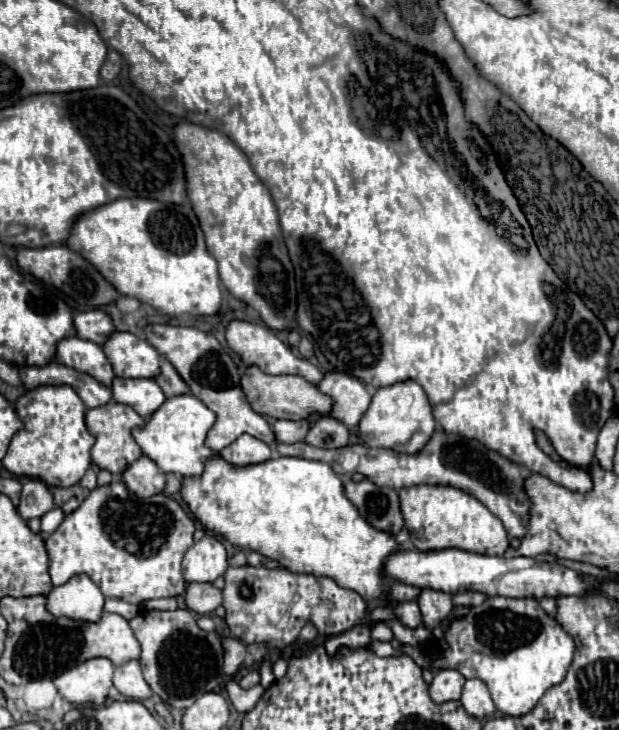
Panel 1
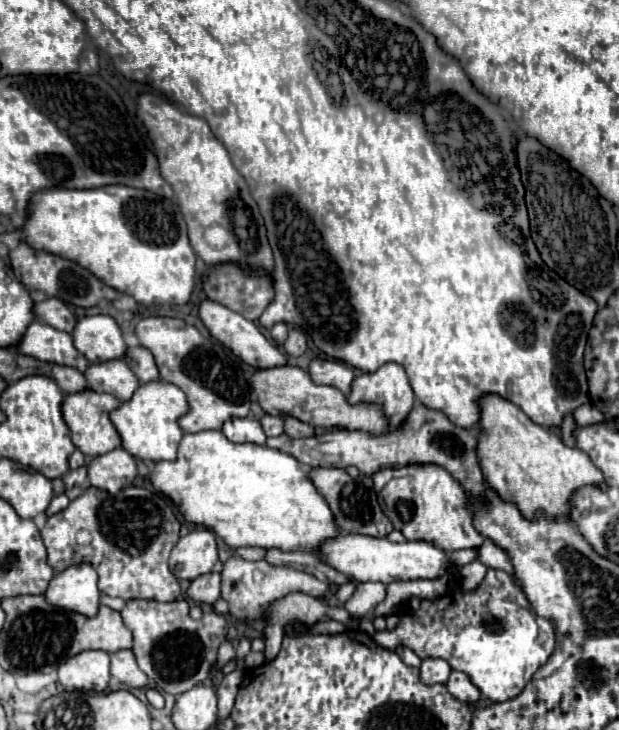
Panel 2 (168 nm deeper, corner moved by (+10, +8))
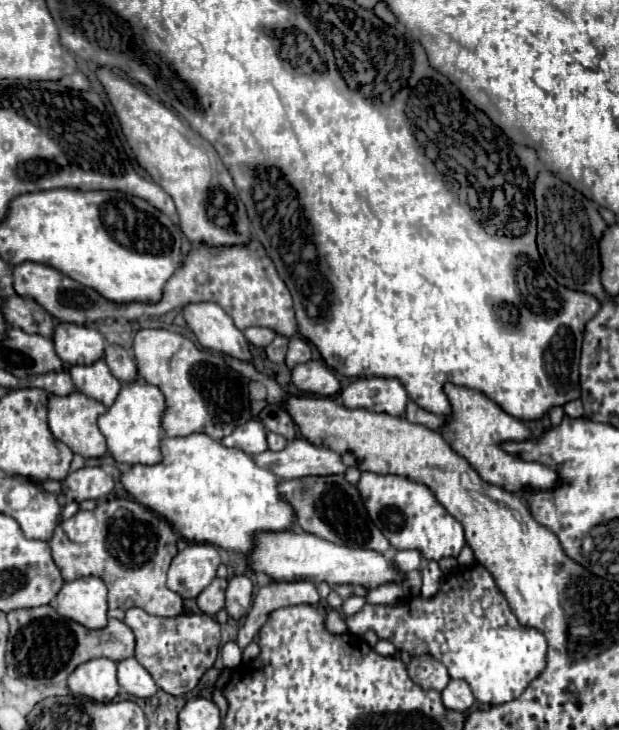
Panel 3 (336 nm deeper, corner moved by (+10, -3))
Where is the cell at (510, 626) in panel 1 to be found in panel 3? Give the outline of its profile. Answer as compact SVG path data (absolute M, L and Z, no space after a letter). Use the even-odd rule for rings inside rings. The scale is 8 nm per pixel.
M474 565L472 569L468 569L466 575L448 577L448 589L444 581L440 591L432 599L416 597L406 603L398 603L394 607L366 603L360 613L346 617L346 625L356 635L364 635L368 629L374 629L380 639L390 641L400 651L408 651L412 657L430 653L448 669L448 675L452 679L464 679L470 685L474 697L480 703L488 705L502 705L512 699L518 699L524 693L524 689L530 685L530 681L536 679L546 667L546 651L548 651L546 637L538 629L524 627L518 623L506 597L498 589L494 577L482 565Z

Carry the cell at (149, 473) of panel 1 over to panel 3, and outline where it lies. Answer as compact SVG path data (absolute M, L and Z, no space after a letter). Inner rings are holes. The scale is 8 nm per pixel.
M84 467L80 471L68 473L62 481L66 499L84 501L84 499L102 499L114 491L114 477L102 467Z

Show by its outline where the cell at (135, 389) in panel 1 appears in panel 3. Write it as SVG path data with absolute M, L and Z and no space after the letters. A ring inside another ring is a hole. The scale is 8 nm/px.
M104 359L96 361L94 365L72 367L70 375L76 385L76 391L80 391L82 395L86 395L90 399L104 403L106 407L114 405L114 401L122 389L122 383L110 373Z

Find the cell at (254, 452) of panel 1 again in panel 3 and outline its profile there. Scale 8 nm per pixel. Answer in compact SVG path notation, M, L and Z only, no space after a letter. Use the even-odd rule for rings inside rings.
M254 419L244 423L244 427L236 427L228 437L222 439L222 443L226 447L242 449L250 455L258 455L258 453L264 453L268 449L264 425L260 421L254 421Z

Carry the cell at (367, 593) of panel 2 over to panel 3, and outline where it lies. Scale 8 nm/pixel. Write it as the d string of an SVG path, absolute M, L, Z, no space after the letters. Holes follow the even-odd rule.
M350 597L350 599L346 599L346 601L342 603L342 613L344 613L346 617L350 617L350 615L358 613L364 605L366 605L366 599L364 599L364 597Z

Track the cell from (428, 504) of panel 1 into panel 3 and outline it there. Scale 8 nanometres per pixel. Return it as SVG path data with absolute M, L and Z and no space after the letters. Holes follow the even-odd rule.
M362 473L358 491L368 507L372 523L380 527L394 549L416 549L424 559L440 561L442 557L458 557L466 545L464 527L436 501L426 485L402 475Z

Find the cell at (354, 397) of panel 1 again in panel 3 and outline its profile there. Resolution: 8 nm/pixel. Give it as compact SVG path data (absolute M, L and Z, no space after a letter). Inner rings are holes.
M308 361L292 369L292 381L300 391L314 393L320 397L336 395L342 385L336 375L322 361Z

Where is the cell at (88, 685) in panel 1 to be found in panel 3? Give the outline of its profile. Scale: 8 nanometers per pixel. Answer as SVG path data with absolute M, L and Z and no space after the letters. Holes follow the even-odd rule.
M92 659L82 663L68 677L68 689L74 695L84 695L100 703L112 701L118 693L116 663L110 659Z

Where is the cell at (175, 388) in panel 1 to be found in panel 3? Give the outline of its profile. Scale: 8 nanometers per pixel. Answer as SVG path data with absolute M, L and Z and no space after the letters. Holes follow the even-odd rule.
M120 345L106 347L104 361L108 363L112 375L116 375L124 385L128 385L128 383L132 383L132 381L138 379L138 367L136 367L134 359Z

